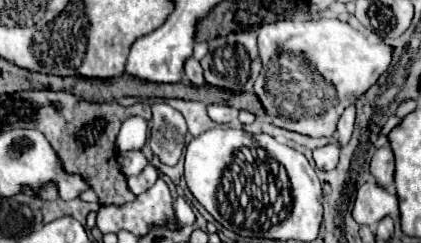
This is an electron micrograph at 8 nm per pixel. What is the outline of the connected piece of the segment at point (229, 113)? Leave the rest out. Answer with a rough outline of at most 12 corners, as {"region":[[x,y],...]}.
{"region":[[209,105],[209,117],[219,125],[239,115],[229,105]]}

